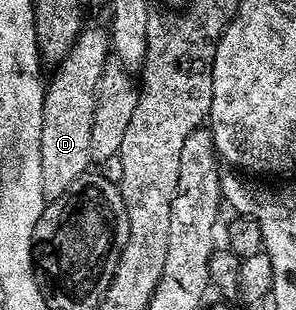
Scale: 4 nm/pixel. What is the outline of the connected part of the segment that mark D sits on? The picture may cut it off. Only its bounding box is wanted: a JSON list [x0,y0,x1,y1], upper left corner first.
[41,26,113,200]

